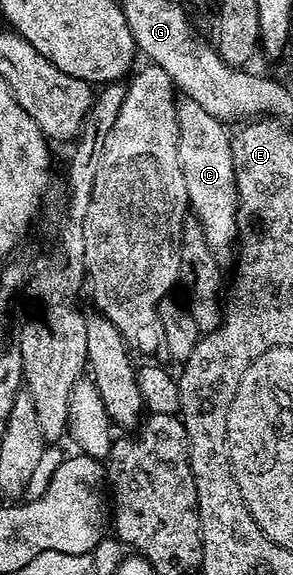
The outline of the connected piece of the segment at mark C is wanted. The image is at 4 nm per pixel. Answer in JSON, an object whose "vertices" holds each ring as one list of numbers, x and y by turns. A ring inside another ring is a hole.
{"vertices":[[183,98,178,104,178,157,186,177,188,204,206,233,206,241,222,255,239,238,239,199,234,173,231,134,227,126,203,110,198,103]]}

